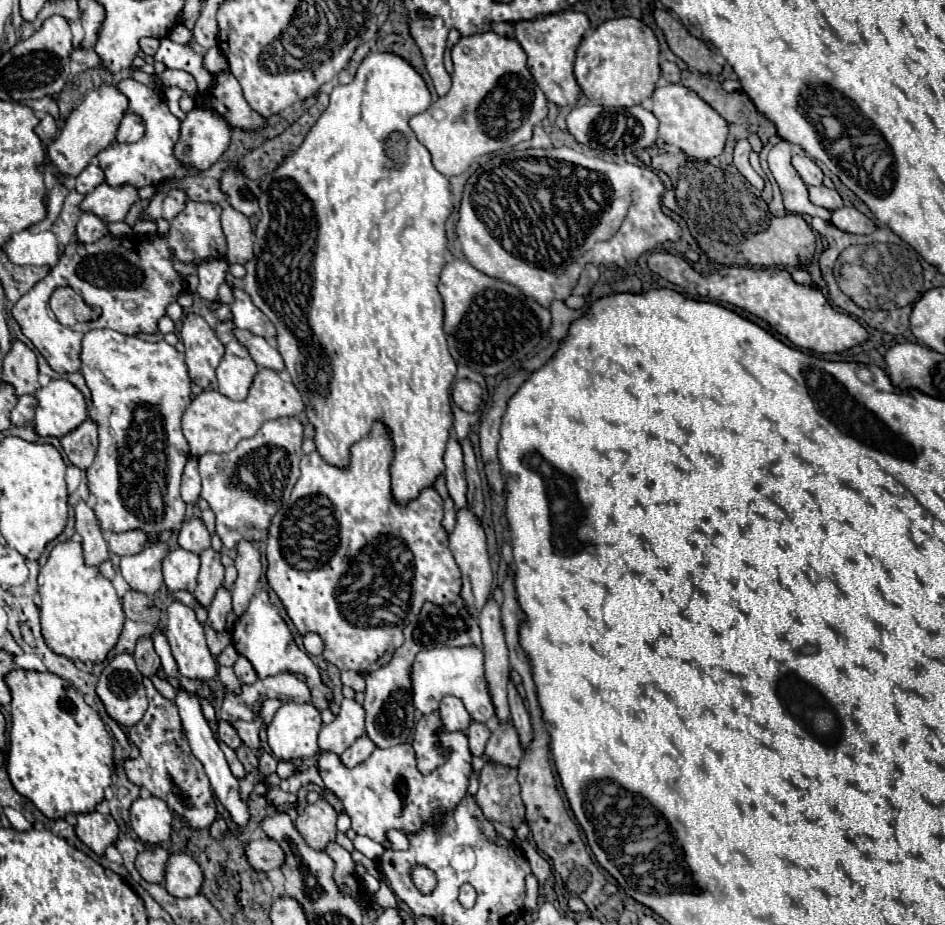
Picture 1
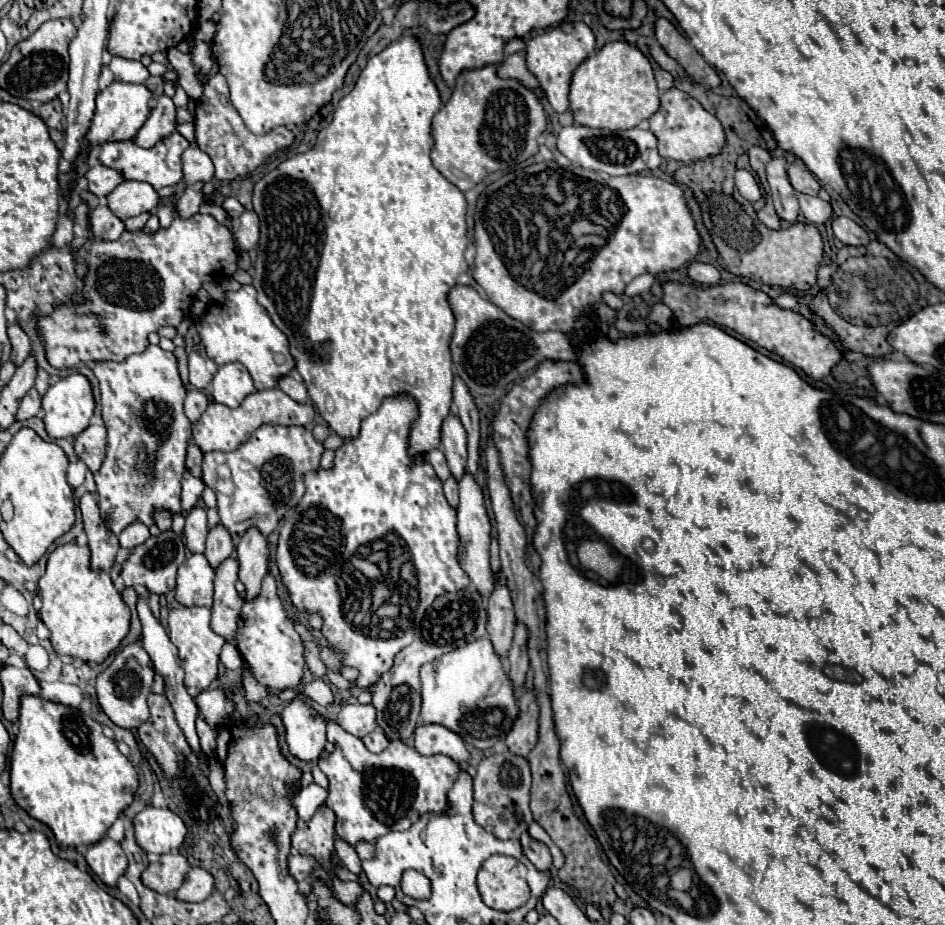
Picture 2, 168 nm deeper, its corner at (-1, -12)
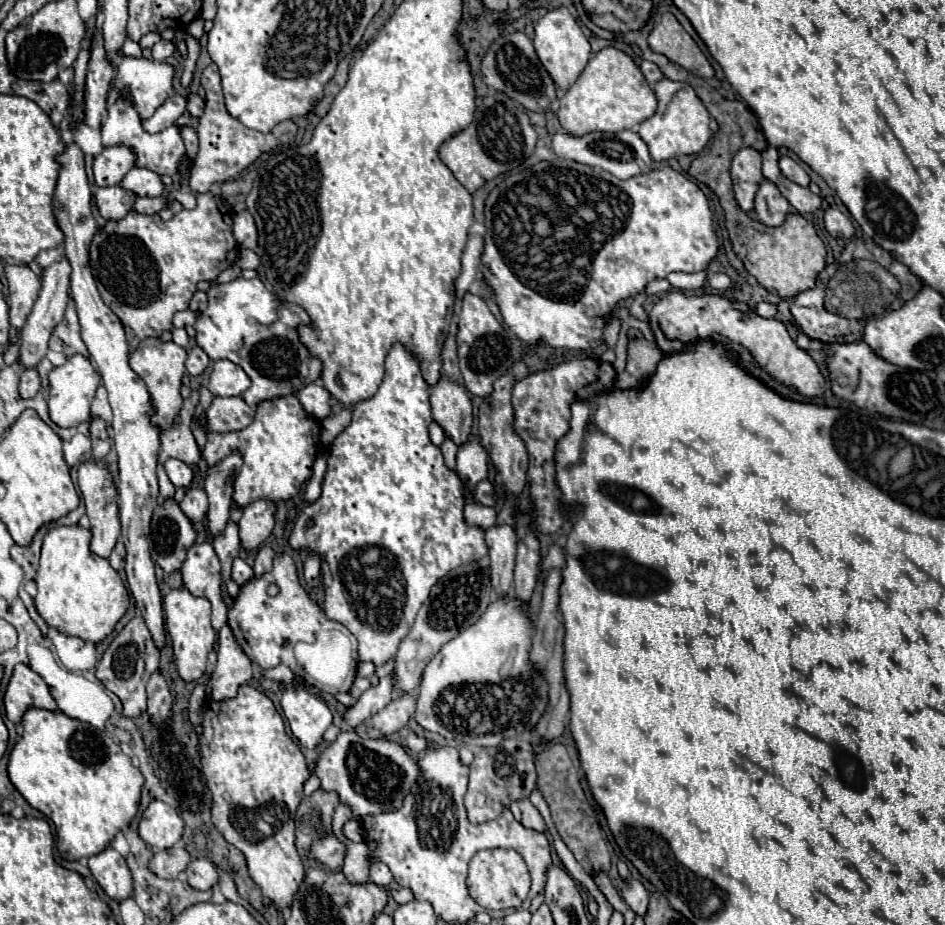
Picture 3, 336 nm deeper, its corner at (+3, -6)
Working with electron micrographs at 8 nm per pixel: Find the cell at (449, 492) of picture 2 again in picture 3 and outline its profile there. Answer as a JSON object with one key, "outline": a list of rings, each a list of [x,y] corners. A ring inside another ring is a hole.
{"outline":[[[447,438],[443,444],[441,444],[441,454],[443,454],[443,460],[445,460],[445,466],[447,468],[453,468],[455,466],[455,454],[457,454],[457,446]]]}

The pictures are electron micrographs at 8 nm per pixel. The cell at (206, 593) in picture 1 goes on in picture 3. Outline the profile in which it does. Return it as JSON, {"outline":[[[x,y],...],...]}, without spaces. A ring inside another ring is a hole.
{"outline":[[[237,454],[225,458],[215,468],[209,468],[205,480],[205,492],[209,496],[209,514],[207,528],[213,536],[219,536],[227,522],[231,510],[231,478],[239,470],[241,458]]]}

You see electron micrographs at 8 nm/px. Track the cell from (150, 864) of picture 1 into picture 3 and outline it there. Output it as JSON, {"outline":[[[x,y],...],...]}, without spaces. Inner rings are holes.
{"outline":[[[173,846],[169,850],[161,850],[153,854],[149,860],[149,870],[159,878],[179,878],[179,874],[189,864],[189,852],[183,846]]]}

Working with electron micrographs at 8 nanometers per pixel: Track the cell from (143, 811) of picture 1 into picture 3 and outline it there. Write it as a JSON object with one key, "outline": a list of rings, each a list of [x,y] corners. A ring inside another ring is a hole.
{"outline":[[[153,800],[141,816],[139,838],[155,850],[165,850],[181,840],[183,826],[183,818],[169,804]]]}

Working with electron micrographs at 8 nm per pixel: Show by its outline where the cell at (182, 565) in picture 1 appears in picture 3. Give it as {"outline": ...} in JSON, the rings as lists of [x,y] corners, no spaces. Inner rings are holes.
{"outline":[[[209,542],[193,544],[187,550],[187,558],[181,566],[183,588],[189,590],[193,596],[203,596],[211,602],[211,623],[217,632],[227,624],[227,606],[221,602],[219,590],[219,570],[221,564]]]}

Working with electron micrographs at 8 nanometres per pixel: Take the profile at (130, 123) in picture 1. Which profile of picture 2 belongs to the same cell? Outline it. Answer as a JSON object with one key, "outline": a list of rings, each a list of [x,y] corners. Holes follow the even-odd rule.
{"outline":[[[161,96],[153,110],[151,116],[147,118],[147,122],[143,124],[143,128],[139,130],[139,134],[135,136],[135,142],[143,148],[151,148],[153,144],[157,144],[159,140],[163,140],[165,136],[171,136],[175,132],[177,120],[175,120],[175,104],[169,96]]]}

